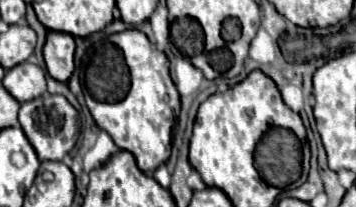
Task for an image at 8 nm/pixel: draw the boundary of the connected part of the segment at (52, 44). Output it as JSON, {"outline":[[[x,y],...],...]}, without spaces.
{"outline":[[[49,31],[43,47],[47,71],[53,79],[67,83],[75,71],[75,41],[71,35]]]}

